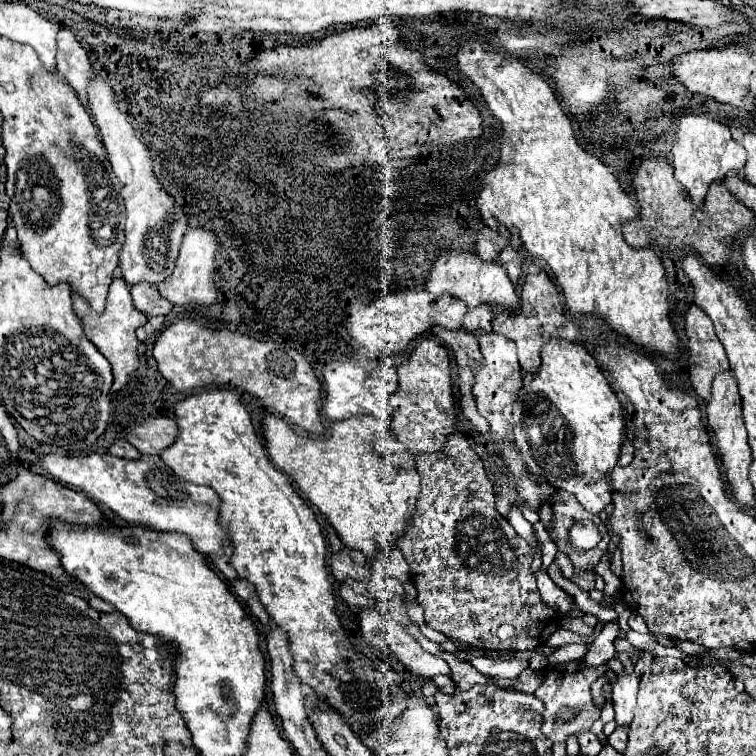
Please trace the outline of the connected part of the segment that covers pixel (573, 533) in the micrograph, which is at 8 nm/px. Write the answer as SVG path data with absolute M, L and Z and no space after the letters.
M577 521L571 525L569 543L577 551L589 551L597 545L597 541L601 541L601 535L599 535L599 529L593 521Z

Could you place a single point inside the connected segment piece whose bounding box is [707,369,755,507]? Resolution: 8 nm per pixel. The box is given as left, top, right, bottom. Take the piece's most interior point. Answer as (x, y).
(724, 408)

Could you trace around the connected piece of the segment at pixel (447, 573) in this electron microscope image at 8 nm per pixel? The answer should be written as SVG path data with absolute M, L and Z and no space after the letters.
M453 433L441 451L419 453L417 473L421 477L417 509L396 546L409 563L417 601L425 609L425 625L477 649L529 651L543 645L559 629L559 615L541 601L537 579L529 569L531 549L527 541L515 533L511 523L497 513L495 493L485 475L483 461L471 449L467 437Z

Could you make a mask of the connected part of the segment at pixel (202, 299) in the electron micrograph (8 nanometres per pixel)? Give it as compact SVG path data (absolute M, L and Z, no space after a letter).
M195 227L189 229L183 237L181 251L175 263L175 271L159 285L159 293L167 297L173 305L185 305L185 303L203 303L209 305L215 301L215 281L213 281L213 271L215 271L215 257L219 251L221 243L219 237L207 229L207 227Z

